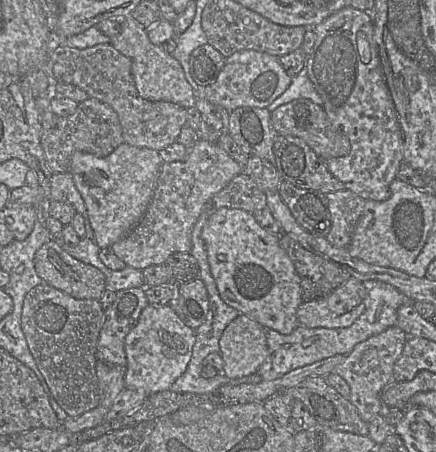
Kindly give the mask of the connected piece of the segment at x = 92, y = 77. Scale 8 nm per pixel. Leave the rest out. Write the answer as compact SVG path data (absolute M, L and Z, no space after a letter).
M55 42L48 58L48 76L85 91L88 97L109 105L118 115L123 142L160 151L177 141L187 123L187 108L167 101L150 101L138 92L132 75L131 60L110 43L77 49L66 43Z

